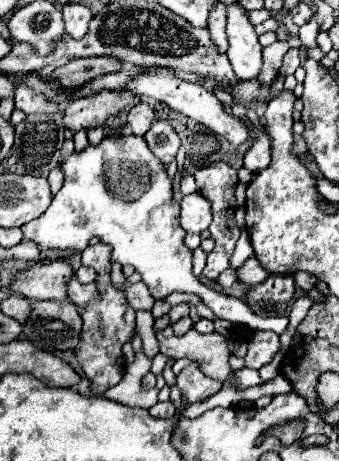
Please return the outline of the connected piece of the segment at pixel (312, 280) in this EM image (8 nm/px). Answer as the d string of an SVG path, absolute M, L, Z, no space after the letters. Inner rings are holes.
M299 271L299 273L295 273L293 279L295 279L295 285L301 287L303 291L311 291L311 289L315 287L315 283L317 283L317 277L311 275L311 273L307 273L307 271Z

